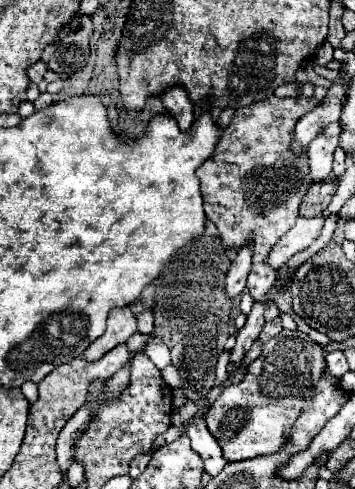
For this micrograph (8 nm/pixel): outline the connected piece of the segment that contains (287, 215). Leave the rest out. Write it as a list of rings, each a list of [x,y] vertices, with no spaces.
[[[270,96],[252,106],[240,108],[230,126],[222,132],[214,154],[196,170],[202,182],[204,212],[216,224],[222,248],[246,244],[246,202],[258,202],[250,238],[254,242],[252,269],[248,274],[248,292],[254,302],[264,300],[276,282],[276,271],[267,263],[268,252],[286,234],[296,218],[298,206],[308,192],[312,178],[308,176],[308,154],[292,152],[292,128],[300,116],[316,108],[316,98],[276,98]]]

